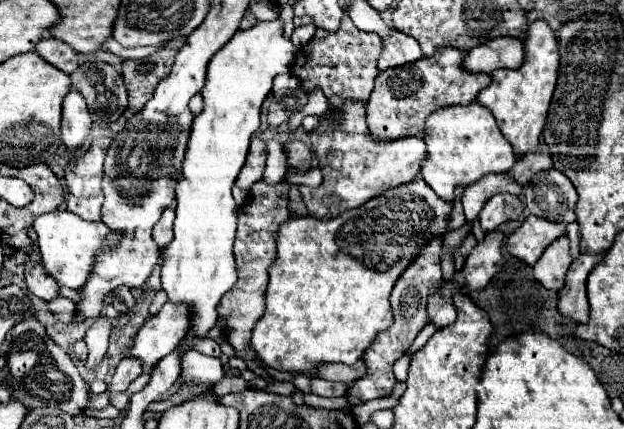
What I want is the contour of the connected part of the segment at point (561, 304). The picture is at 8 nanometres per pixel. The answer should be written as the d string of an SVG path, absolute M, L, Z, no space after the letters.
M579 254L579 258L571 264L567 272L567 280L563 290L559 292L557 300L557 310L571 318L575 324L585 324L587 322L587 312L589 312L589 302L587 302L587 276L591 268L601 260L601 254Z

